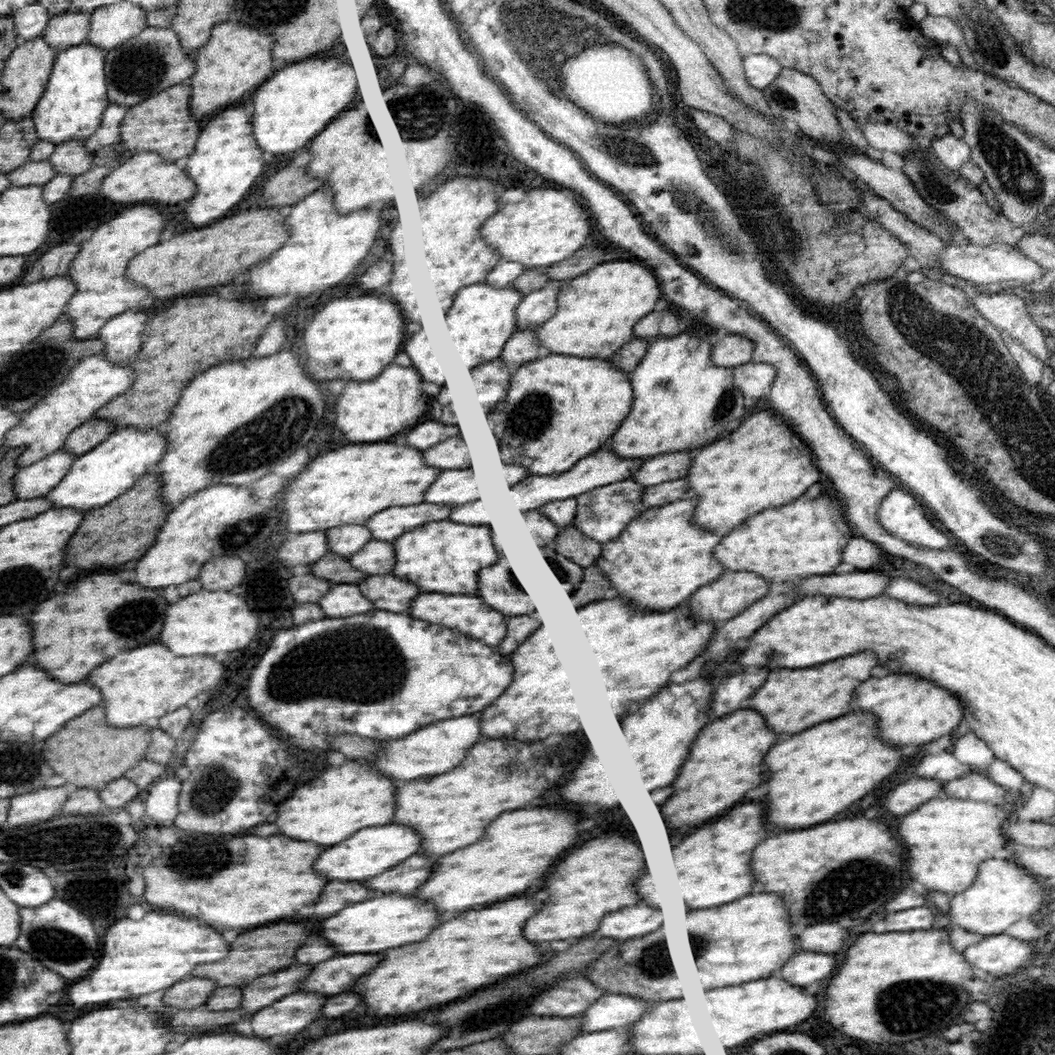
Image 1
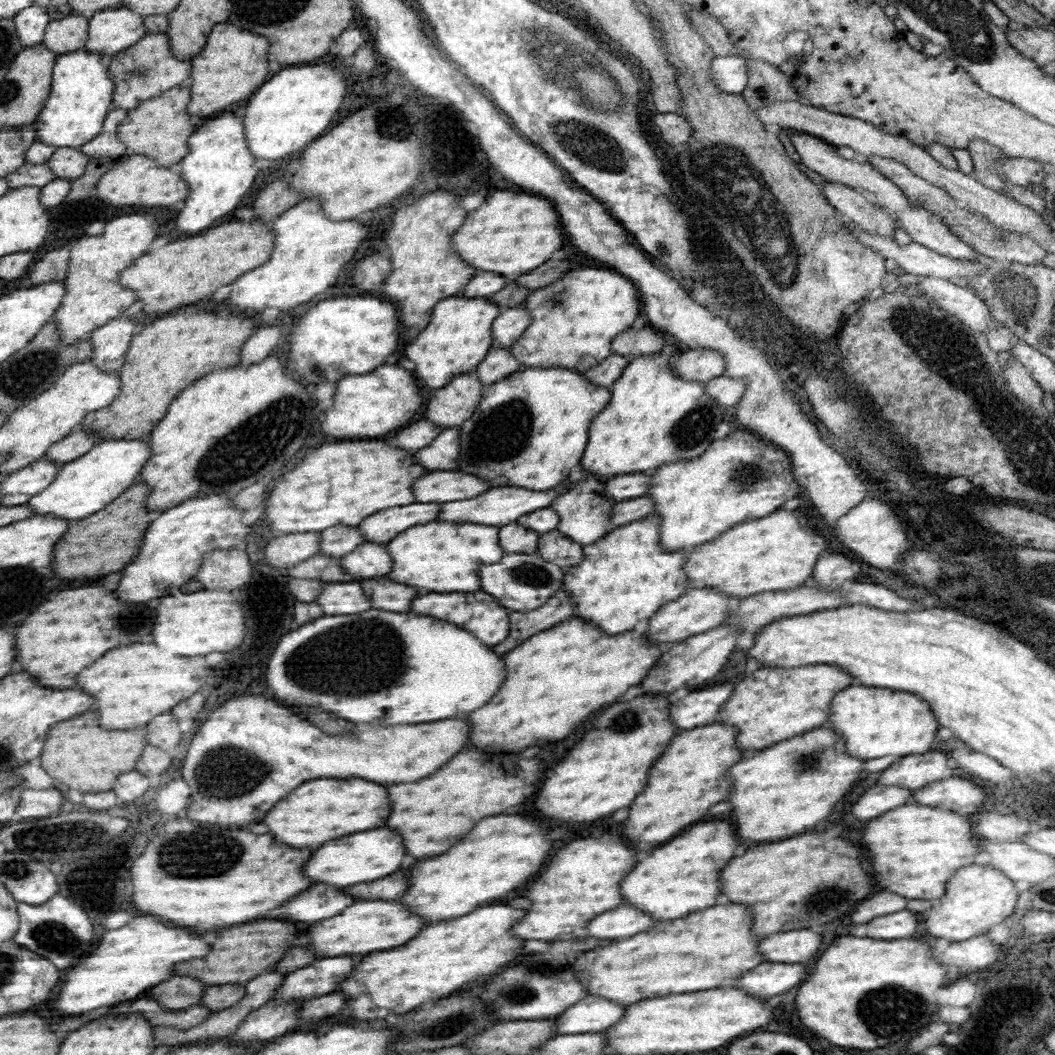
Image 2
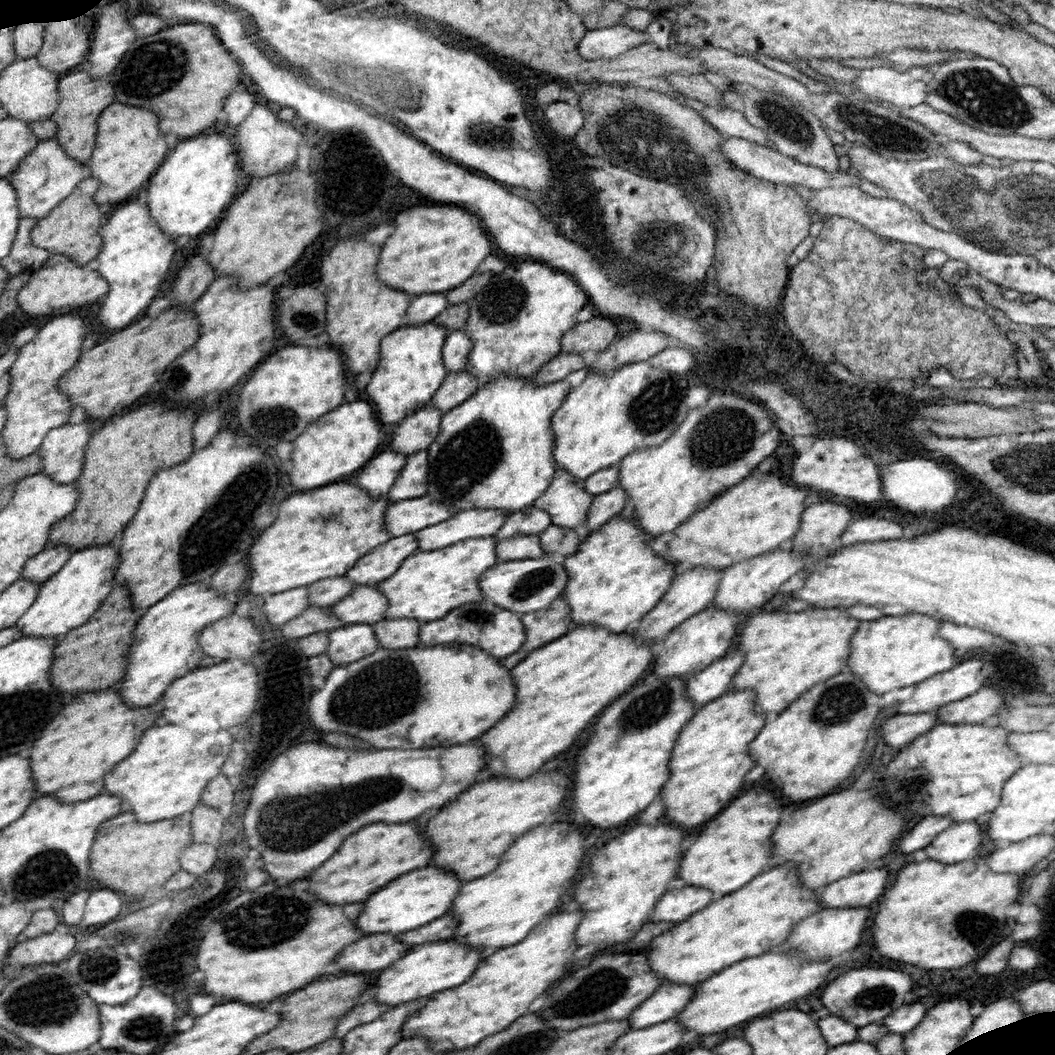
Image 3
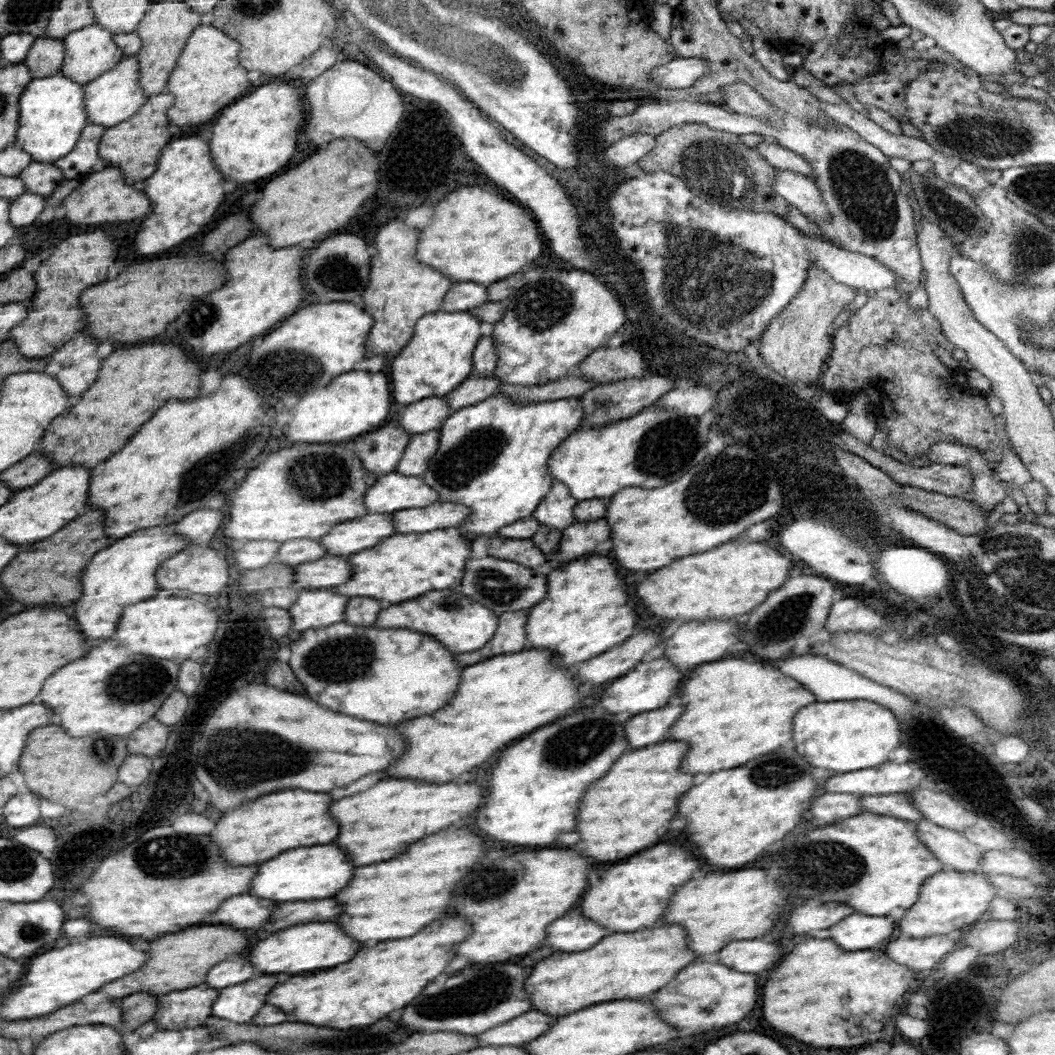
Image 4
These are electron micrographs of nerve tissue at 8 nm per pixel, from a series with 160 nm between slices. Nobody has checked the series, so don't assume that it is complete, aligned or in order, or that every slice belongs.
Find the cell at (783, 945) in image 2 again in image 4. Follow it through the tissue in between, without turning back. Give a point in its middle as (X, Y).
(752, 956)

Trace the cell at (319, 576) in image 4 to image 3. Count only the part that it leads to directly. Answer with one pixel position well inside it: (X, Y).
(366, 604)

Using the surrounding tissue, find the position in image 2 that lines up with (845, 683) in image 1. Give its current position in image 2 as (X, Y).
(836, 686)

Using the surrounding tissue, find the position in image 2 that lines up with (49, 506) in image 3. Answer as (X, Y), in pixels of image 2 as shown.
(65, 403)

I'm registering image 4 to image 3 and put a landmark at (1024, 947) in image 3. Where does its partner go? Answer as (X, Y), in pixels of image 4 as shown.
(922, 1044)

